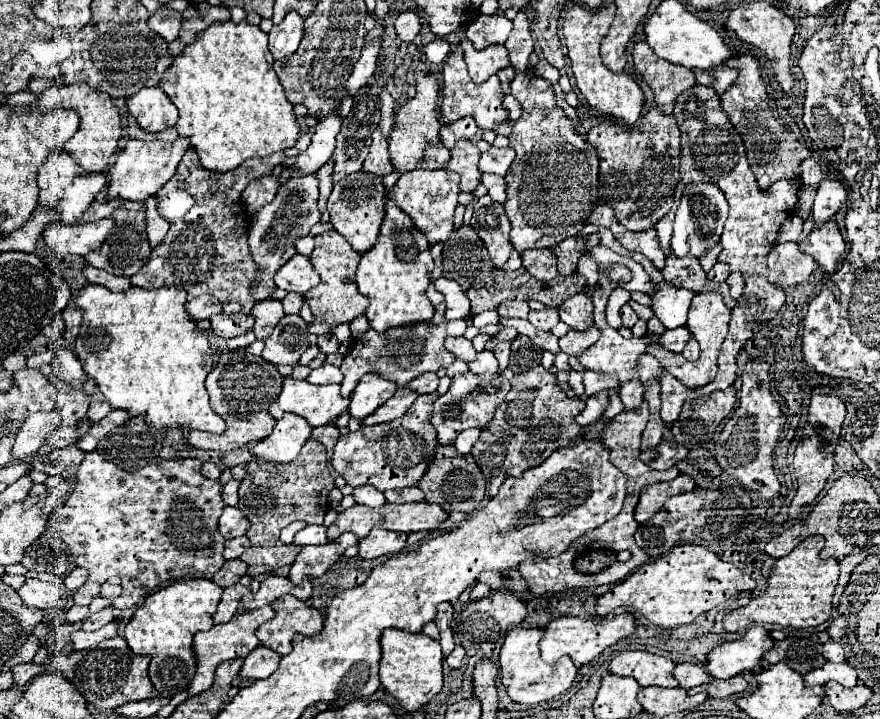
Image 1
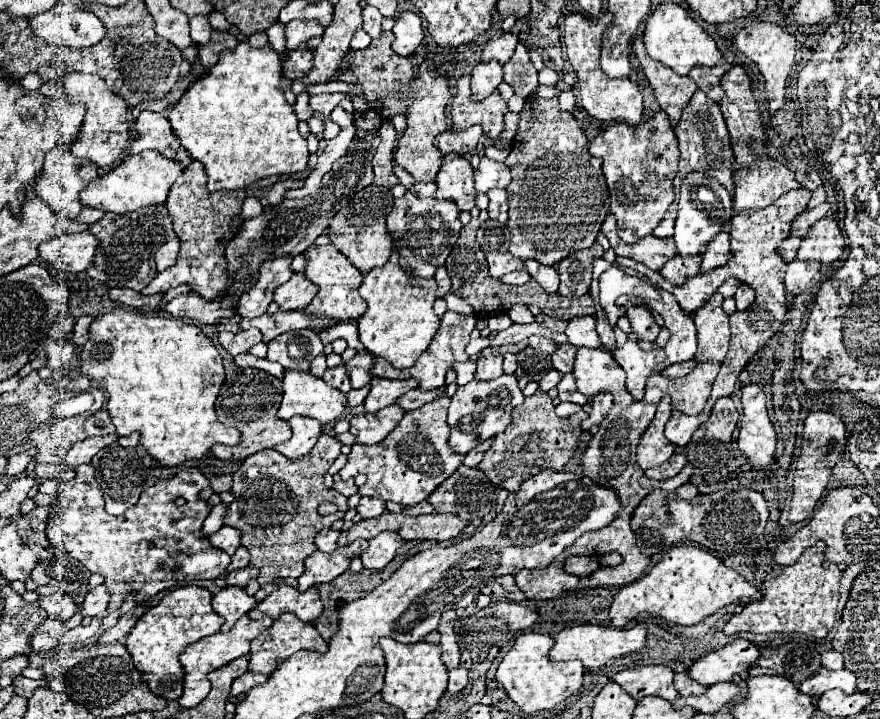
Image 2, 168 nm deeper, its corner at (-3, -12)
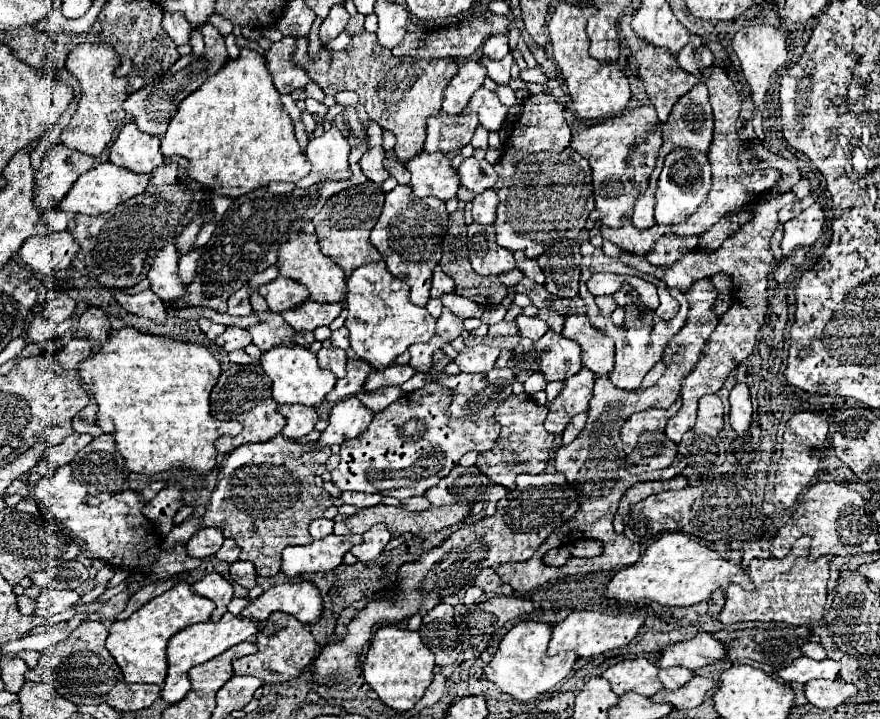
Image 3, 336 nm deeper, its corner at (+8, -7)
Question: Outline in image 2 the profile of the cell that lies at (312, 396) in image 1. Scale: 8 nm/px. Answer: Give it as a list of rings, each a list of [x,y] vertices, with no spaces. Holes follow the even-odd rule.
[[[285,370],[279,418],[289,420],[295,414],[303,414],[327,424],[343,414],[345,402],[347,398],[341,390],[325,384],[321,376],[313,376],[311,370]]]

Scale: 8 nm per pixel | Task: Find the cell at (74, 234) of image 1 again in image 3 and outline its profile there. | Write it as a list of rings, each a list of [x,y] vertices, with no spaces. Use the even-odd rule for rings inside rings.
[[[60,231],[60,233],[48,233],[44,237],[30,237],[18,257],[24,265],[32,267],[40,273],[52,273],[58,269],[68,269],[78,255],[80,245],[74,239],[72,233]]]

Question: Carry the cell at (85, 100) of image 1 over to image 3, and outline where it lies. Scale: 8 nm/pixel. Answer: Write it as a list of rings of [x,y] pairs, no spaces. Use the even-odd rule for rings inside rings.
[[[80,43],[66,59],[66,69],[80,81],[82,97],[78,101],[78,109],[70,121],[70,125],[62,131],[62,143],[74,151],[98,157],[112,139],[112,133],[124,121],[122,103],[126,101],[128,81],[116,79],[114,69],[120,63],[118,55],[110,45],[96,45],[96,43]]]

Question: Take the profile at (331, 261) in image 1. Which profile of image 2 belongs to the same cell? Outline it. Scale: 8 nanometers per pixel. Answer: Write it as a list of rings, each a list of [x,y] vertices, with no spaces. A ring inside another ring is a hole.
[[[327,244],[327,246],[311,246],[307,252],[303,252],[303,256],[307,260],[303,274],[313,284],[319,286],[317,296],[313,298],[313,302],[305,310],[309,314],[329,316],[335,322],[357,320],[367,308],[367,302],[359,296],[359,290],[357,290],[361,286],[361,282],[363,282],[363,274],[339,250],[335,250],[335,246],[331,246],[331,244]]]

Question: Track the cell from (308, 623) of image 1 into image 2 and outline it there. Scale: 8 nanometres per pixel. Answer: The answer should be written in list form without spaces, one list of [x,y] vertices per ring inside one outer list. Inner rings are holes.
[[[283,614],[281,618],[277,618],[273,622],[273,626],[269,630],[265,630],[265,634],[261,634],[259,638],[255,638],[251,642],[251,660],[249,660],[249,670],[251,672],[261,672],[261,674],[271,674],[277,670],[277,666],[287,660],[291,654],[299,652],[299,650],[311,650],[311,652],[319,652],[323,654],[327,650],[327,642],[319,636],[319,632],[315,630],[313,624],[301,622],[297,616],[293,614]]]

